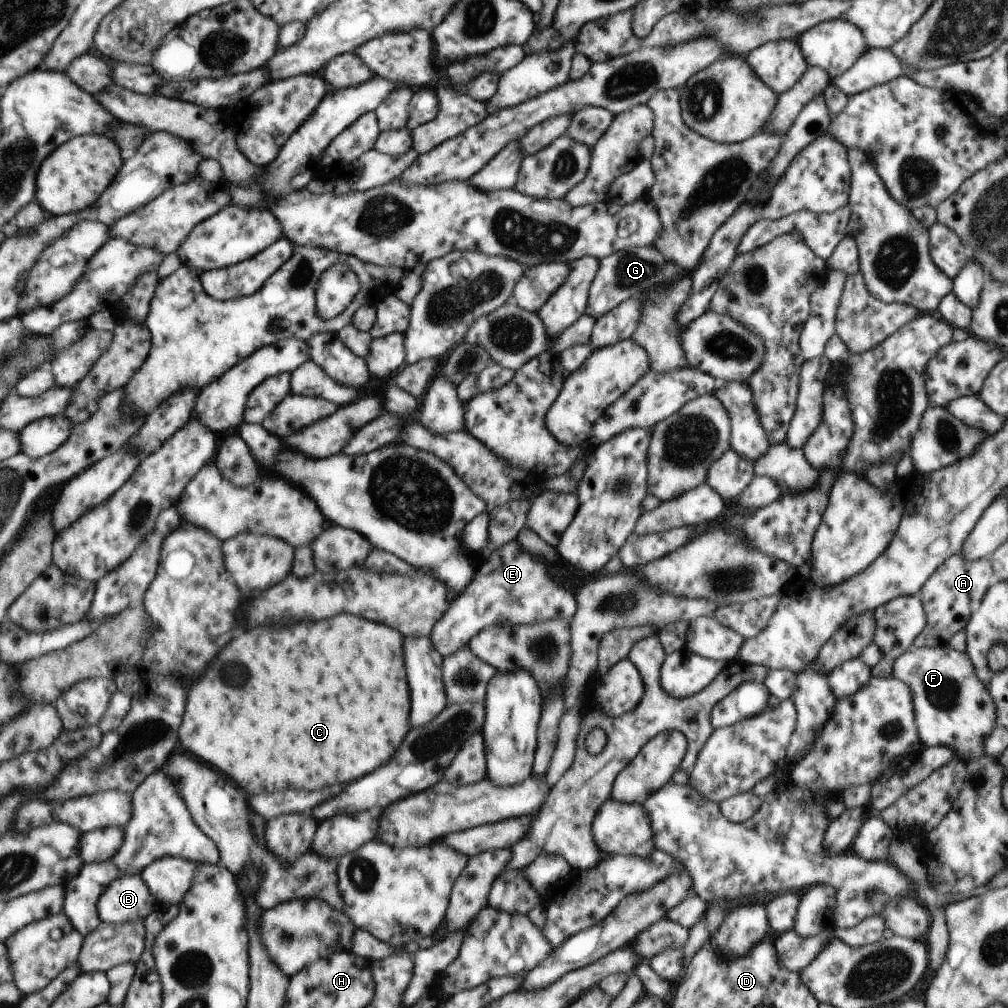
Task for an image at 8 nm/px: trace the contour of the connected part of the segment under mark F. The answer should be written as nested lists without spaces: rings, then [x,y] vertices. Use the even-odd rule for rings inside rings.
[[[949,645],[934,648],[910,648],[894,662],[892,677],[906,682],[913,691],[914,714],[921,743],[926,747],[946,746],[962,761],[970,762],[986,756],[986,736],[998,726],[998,710],[985,684],[978,678],[973,662],[966,652],[958,652]]]

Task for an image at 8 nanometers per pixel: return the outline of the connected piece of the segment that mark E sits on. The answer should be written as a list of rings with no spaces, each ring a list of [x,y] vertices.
[[[517,540],[500,546],[484,564],[482,578],[478,578],[474,586],[466,588],[466,594],[460,594],[449,604],[448,612],[430,632],[430,639],[445,658],[458,652],[481,630],[494,624],[538,624],[556,618],[572,622],[578,610],[575,594],[552,576],[546,564],[538,556],[526,552]]]

